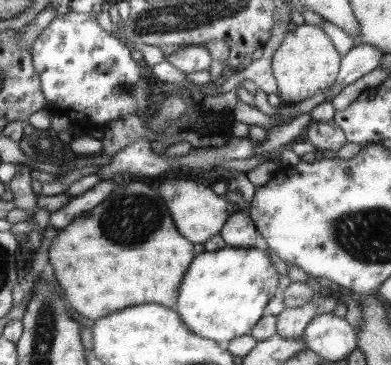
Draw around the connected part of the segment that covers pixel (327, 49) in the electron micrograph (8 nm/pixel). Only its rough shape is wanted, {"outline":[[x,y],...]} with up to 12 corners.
{"outline":[[318,25],[288,31],[271,58],[280,100],[333,86],[341,57]]}

